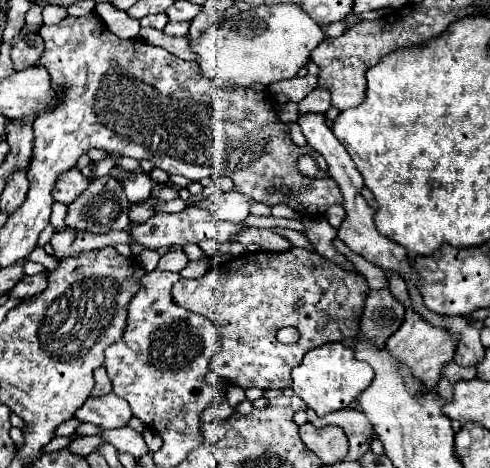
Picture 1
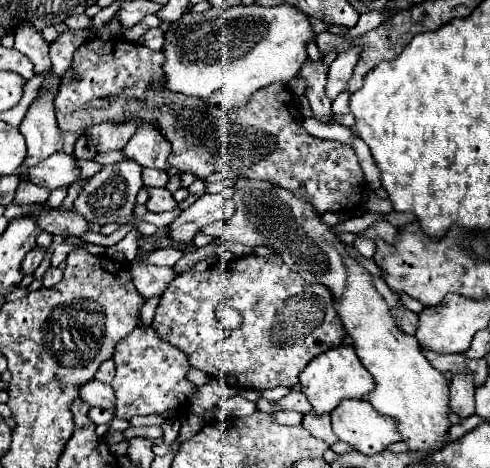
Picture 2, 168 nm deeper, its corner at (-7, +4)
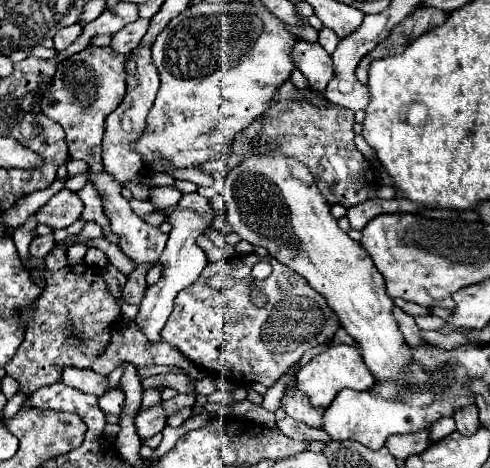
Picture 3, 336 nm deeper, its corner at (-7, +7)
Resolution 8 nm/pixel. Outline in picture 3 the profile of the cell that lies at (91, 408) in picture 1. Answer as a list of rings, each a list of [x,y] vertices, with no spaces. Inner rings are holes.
[[[66,367],[62,373],[62,383],[96,397],[102,397],[108,391],[108,377],[98,375],[92,369],[78,369],[78,367]]]

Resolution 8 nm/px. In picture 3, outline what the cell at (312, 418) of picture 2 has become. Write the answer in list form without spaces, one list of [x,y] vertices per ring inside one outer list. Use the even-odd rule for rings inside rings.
[[[296,391],[294,395],[284,395],[282,397],[282,409],[296,421],[306,423],[308,427],[320,429],[322,427],[322,415],[324,409],[314,409],[308,401],[308,397],[300,391]]]

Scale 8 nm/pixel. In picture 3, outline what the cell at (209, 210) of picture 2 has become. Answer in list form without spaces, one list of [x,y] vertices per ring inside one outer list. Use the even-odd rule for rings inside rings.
[[[178,209],[174,213],[168,215],[168,221],[172,225],[172,231],[168,235],[168,243],[166,249],[160,257],[160,263],[164,267],[162,277],[158,283],[154,283],[152,287],[148,287],[142,303],[140,303],[140,313],[136,319],[136,325],[142,329],[142,333],[150,339],[150,341],[160,341],[160,331],[166,325],[170,313],[172,313],[172,301],[176,297],[176,293],[184,287],[190,287],[202,273],[202,269],[206,267],[208,259],[204,255],[204,251],[198,247],[196,239],[204,233],[206,227],[212,225],[214,215],[206,215],[206,213],[198,213],[194,209]]]

